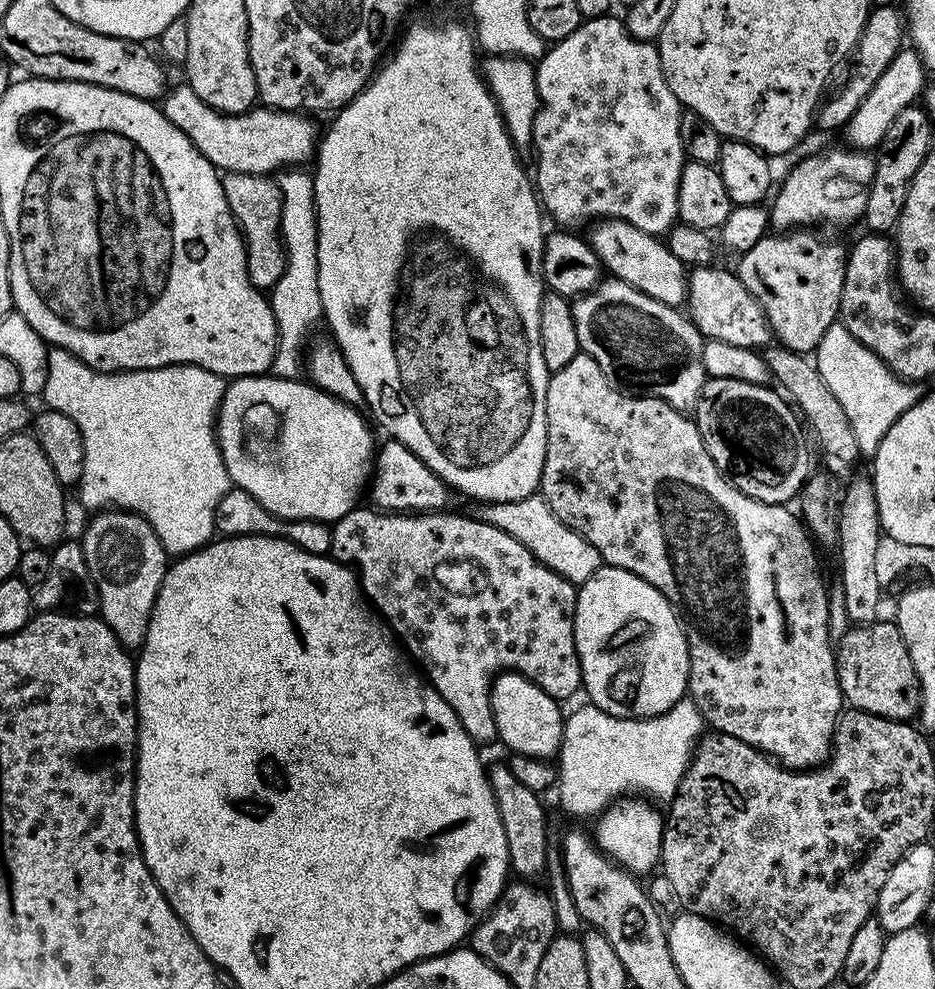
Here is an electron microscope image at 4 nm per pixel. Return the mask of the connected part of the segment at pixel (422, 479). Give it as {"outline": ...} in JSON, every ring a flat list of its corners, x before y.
{"outline":[[391,438,385,439,385,444,375,449,374,463,370,473,371,503,377,509,385,512,403,512,419,514,422,512,438,512,449,507,448,495,450,489,422,458,415,456,402,442]]}

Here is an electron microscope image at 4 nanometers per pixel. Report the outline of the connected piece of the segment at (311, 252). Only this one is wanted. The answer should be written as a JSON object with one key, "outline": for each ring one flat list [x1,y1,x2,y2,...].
{"outline":[[284,170,279,173,278,183,282,194,280,237,284,240,284,273,270,290,277,339,270,372,283,380,294,380,302,372,302,357,309,343,308,335,312,327,322,320,318,290,318,226,311,175,307,171,304,173,304,170]]}

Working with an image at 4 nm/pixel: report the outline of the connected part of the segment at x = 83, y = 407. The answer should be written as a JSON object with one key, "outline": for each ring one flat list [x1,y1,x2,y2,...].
{"outline":[[49,347,48,369,46,370,46,386,42,393,47,407,53,412,66,414,78,426,84,443,84,469,80,475,78,491,80,500,91,510,123,510,136,512,158,534,164,551,169,554,187,554,203,548,214,536,214,506,222,502,230,487,228,471,220,453,220,445,216,443,216,413,220,411,220,402,224,397,225,377,214,374,210,370,202,370,202,366,193,364,171,364,165,368,143,368,137,372,97,372,95,368,86,366,74,354,61,348]]}

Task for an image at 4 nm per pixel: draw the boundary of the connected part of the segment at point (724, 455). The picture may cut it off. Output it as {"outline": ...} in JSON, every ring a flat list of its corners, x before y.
{"outline":[[730,377,705,379,699,385,696,398,694,419,702,434,702,442,706,442,706,450,710,450,714,466,718,466,724,477,738,490,742,490,742,494,758,502,787,505,795,501,813,468,812,456,808,453,808,440,804,437,806,428,793,405,775,387,755,385,754,382]]}

